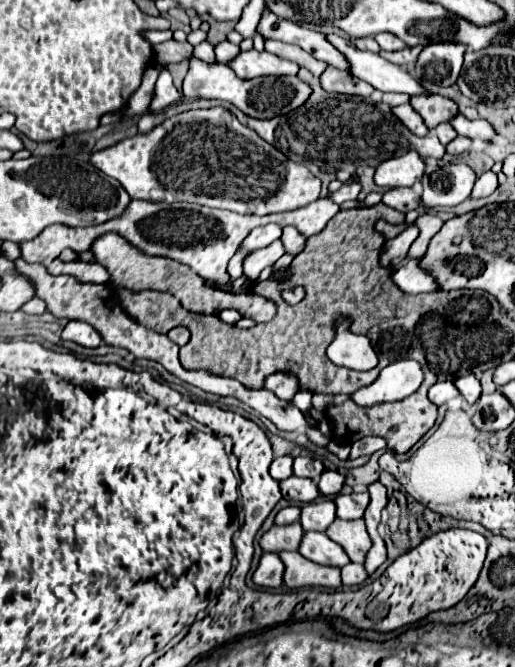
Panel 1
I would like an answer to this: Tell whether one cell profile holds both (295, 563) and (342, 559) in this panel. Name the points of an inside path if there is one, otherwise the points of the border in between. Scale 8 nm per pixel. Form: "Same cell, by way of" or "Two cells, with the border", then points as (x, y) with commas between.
Two cells, with the border (298, 550), (302, 557), (305, 557), (306, 559), (313, 561), (314, 563), (318, 563), (318, 565), (341, 568)

